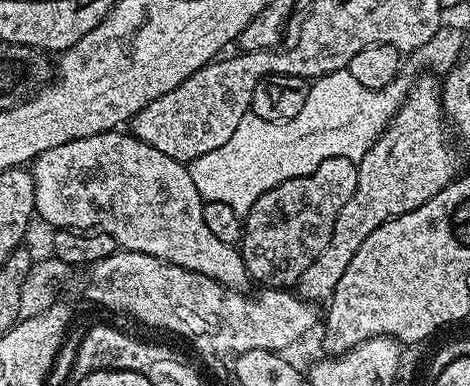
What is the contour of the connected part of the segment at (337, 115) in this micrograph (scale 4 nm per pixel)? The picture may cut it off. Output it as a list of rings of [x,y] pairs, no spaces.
[[[347,68],[331,72],[328,76],[318,76],[311,81],[306,106],[281,124],[266,122],[262,118],[246,114],[234,126],[234,134],[230,134],[230,139],[223,146],[218,146],[218,150],[210,150],[210,154],[202,154],[202,158],[191,161],[190,171],[194,178],[194,186],[198,186],[198,194],[201,200],[207,202],[226,202],[226,206],[231,206],[236,212],[247,214],[250,206],[266,194],[274,186],[286,182],[290,178],[298,178],[318,170],[326,158],[350,158],[357,162],[365,156],[374,146],[374,142],[384,133],[384,129],[391,124],[394,114],[400,109],[405,98],[410,91],[410,80],[407,75],[401,74],[396,80],[382,90],[370,90],[362,86],[354,79],[354,74],[350,74]]]

